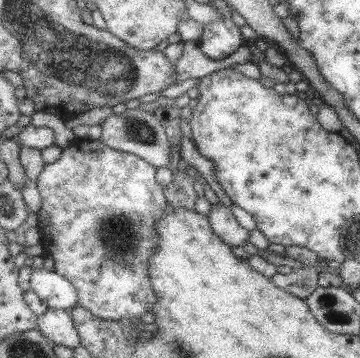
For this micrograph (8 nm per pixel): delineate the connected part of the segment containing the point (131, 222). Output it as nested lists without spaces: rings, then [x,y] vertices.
[[[98,139],[63,149],[60,158],[45,165],[37,178],[42,204],[36,214],[45,234],[42,249],[53,258],[54,271],[77,286],[79,304],[100,318],[142,318],[142,314],[153,312],[158,302],[149,276],[150,260],[161,249],[157,220],[169,208],[166,187],[157,181],[158,171],[146,159],[116,150]]]

